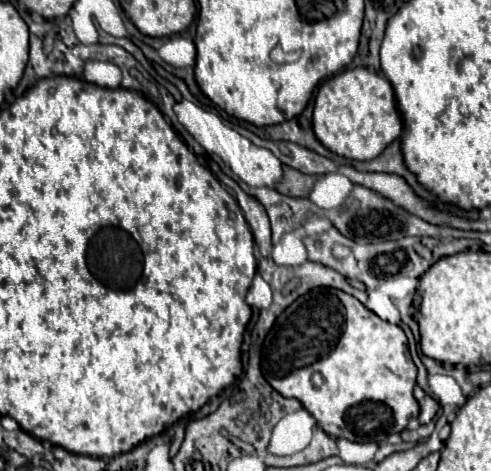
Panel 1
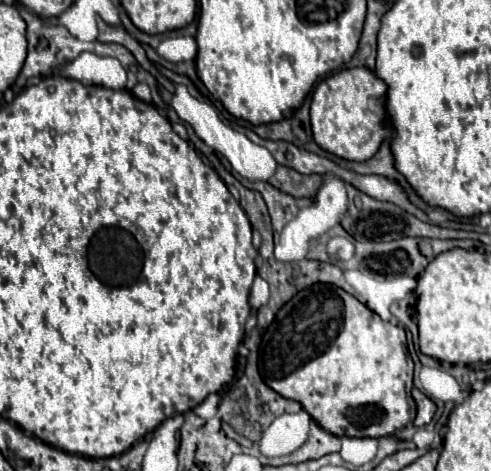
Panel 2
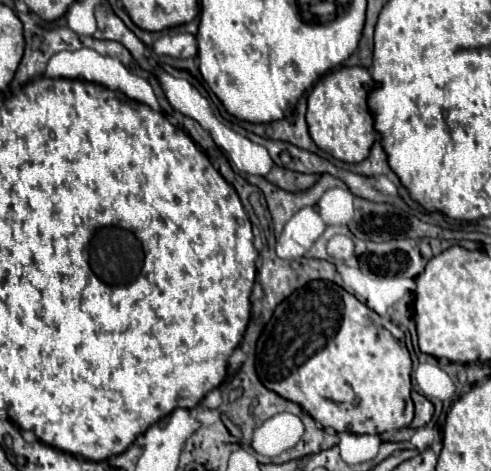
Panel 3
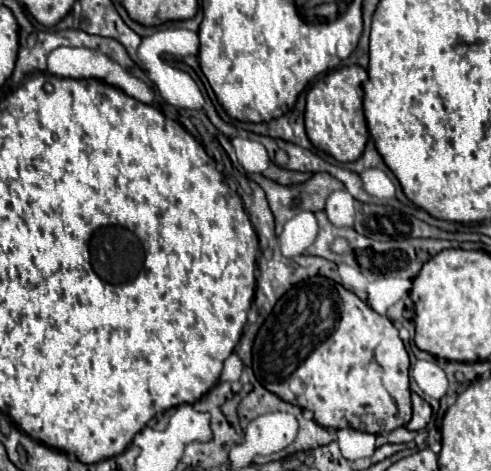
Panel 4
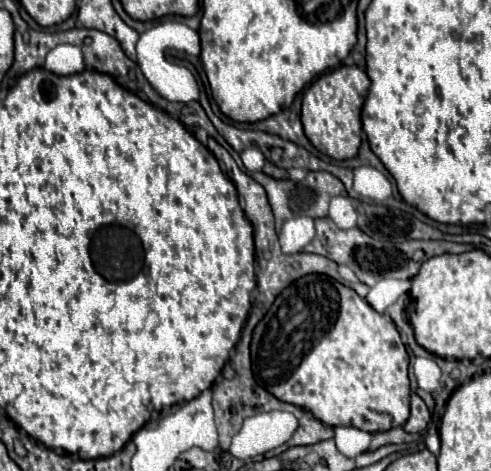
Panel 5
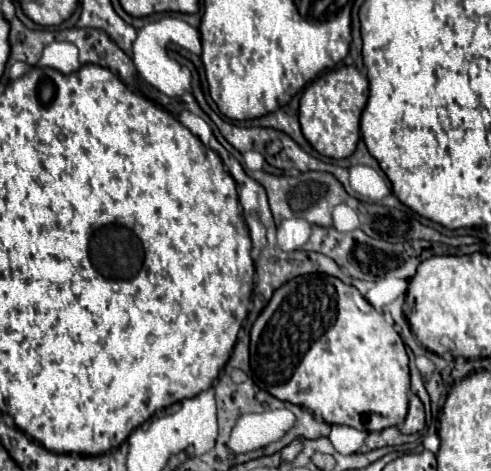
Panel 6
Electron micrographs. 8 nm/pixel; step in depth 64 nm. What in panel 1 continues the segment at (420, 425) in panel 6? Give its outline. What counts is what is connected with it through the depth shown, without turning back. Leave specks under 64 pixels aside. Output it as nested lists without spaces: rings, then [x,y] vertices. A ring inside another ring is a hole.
[[[416,386],[414,388],[414,398],[418,400],[418,404],[420,404],[420,416],[418,416],[418,422],[420,424],[428,424],[434,416],[436,416],[436,412],[438,412],[438,402],[432,398],[432,396],[428,396],[420,386]]]

